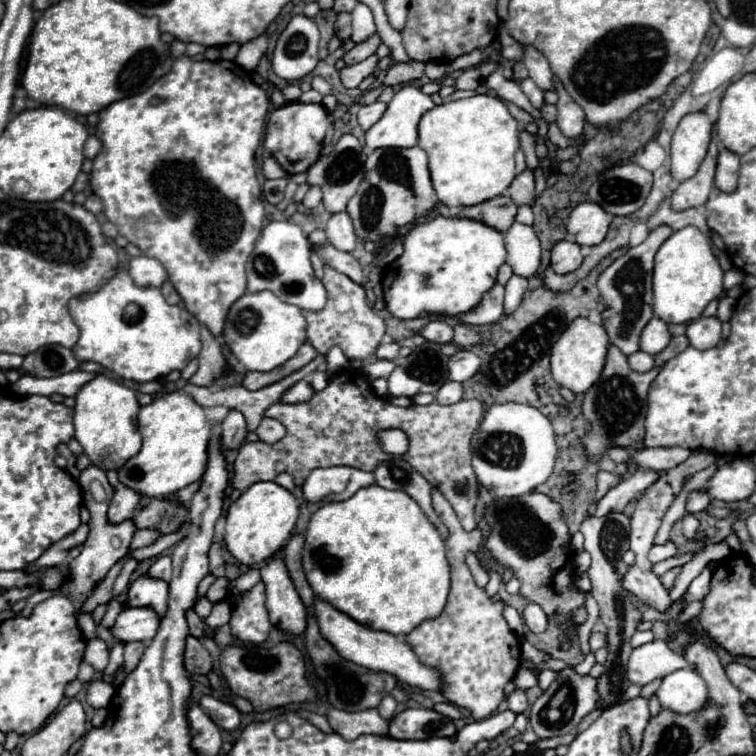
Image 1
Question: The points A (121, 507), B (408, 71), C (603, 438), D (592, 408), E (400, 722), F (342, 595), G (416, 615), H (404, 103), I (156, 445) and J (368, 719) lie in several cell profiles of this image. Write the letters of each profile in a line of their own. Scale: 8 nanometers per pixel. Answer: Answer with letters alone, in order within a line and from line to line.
A
B
C D
E
F G
H
I
J

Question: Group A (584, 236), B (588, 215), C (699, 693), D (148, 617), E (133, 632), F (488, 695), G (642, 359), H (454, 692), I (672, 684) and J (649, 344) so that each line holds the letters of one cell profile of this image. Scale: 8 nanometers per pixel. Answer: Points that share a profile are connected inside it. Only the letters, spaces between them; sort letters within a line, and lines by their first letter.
A B
C I
D E
F H
G
J

